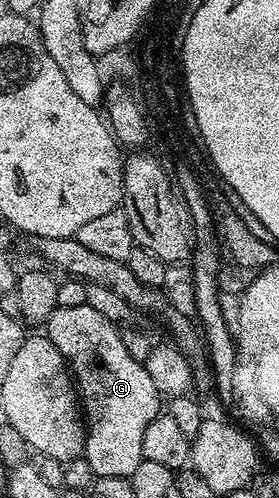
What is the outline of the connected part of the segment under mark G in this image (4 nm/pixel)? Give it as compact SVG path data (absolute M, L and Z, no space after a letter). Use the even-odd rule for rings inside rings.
M88 303L56 308L46 325L47 337L61 351L74 377L78 400L86 417L82 456L88 462L88 471L97 477L131 478L144 459L142 434L146 434L146 426L150 426L150 422L162 412L160 391L154 386L150 374L146 374L143 363L122 346L120 333L117 325L98 314L98 310Z

